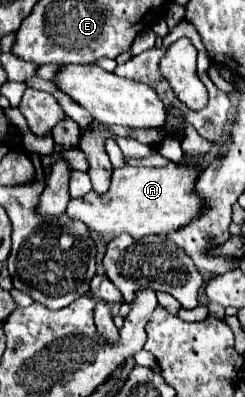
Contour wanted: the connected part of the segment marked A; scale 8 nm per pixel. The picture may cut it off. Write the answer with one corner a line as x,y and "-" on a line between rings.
174,163
164,167
120,167
114,169
114,179
106,195
90,195
70,199
68,215
84,221
90,229
104,235
130,233
134,239
144,235
166,235
196,221
204,211
202,197
194,191
202,173
202,163

